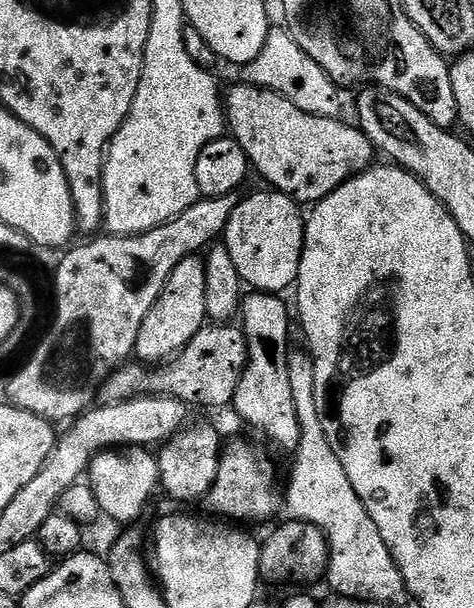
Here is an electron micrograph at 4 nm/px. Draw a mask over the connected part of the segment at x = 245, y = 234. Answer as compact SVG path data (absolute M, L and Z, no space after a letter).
M266 191L267 193L255 193L252 197L244 196L227 224L225 244L229 255L237 267L237 275L244 286L261 293L286 294L286 289L296 284L299 279L301 267L301 255L303 254L303 230L305 217L300 206L291 197L284 193Z

